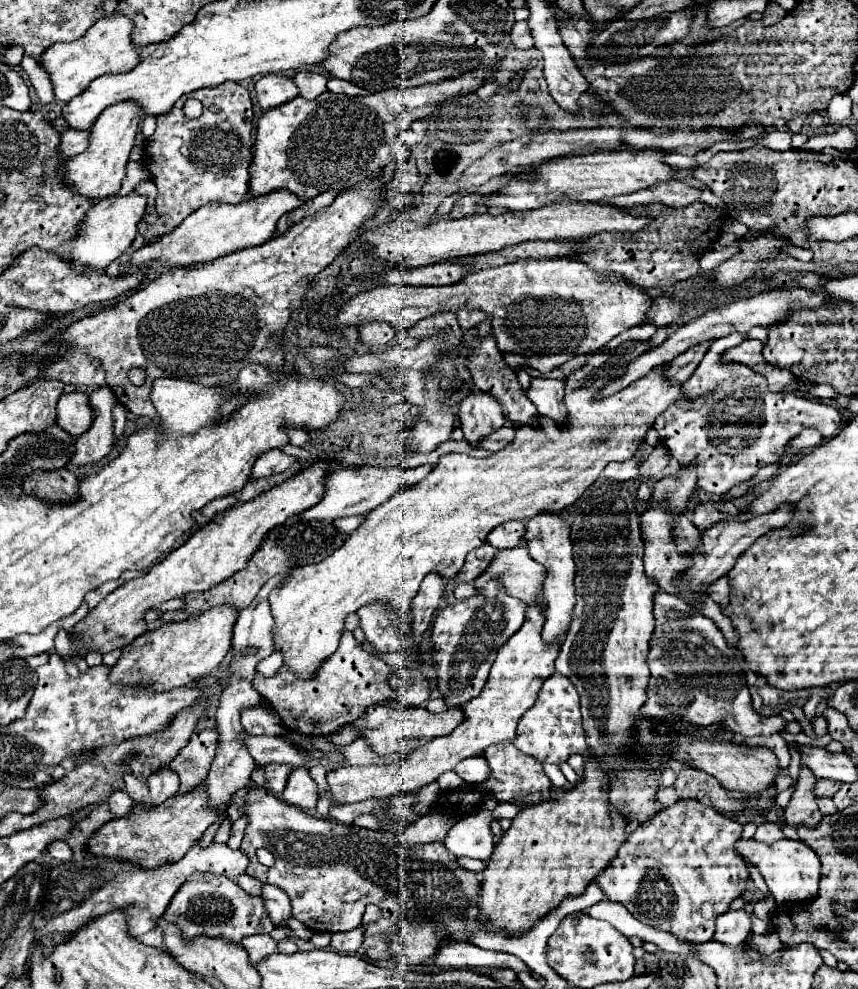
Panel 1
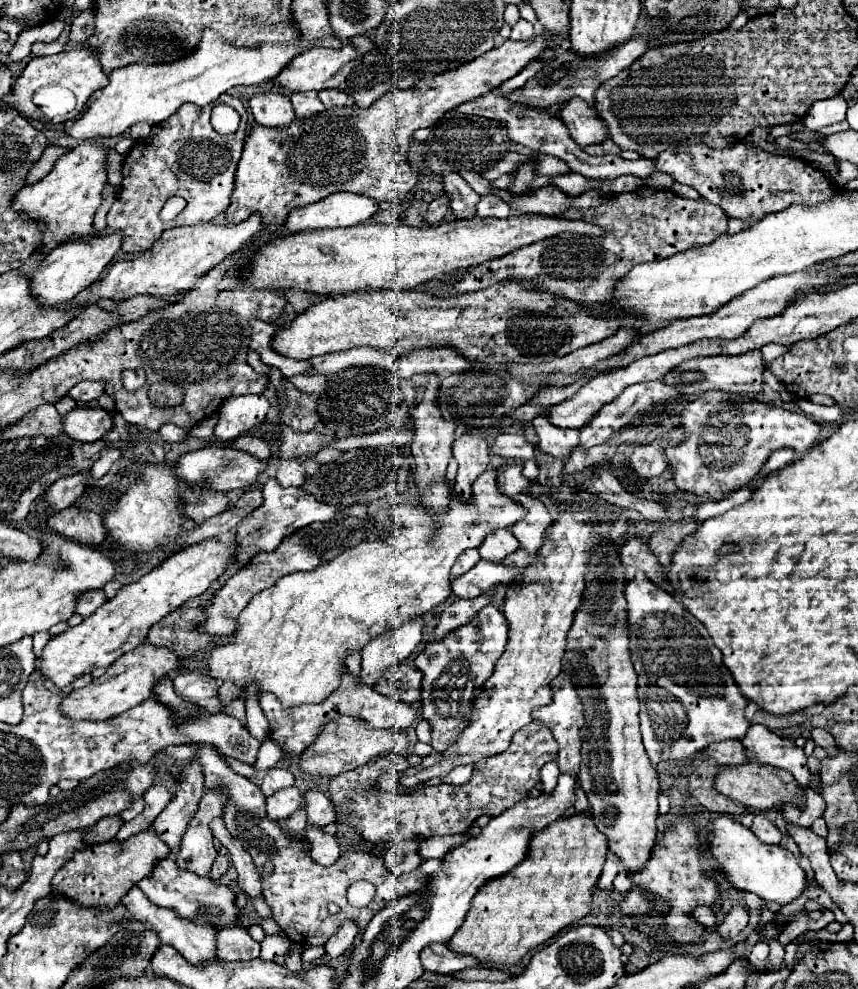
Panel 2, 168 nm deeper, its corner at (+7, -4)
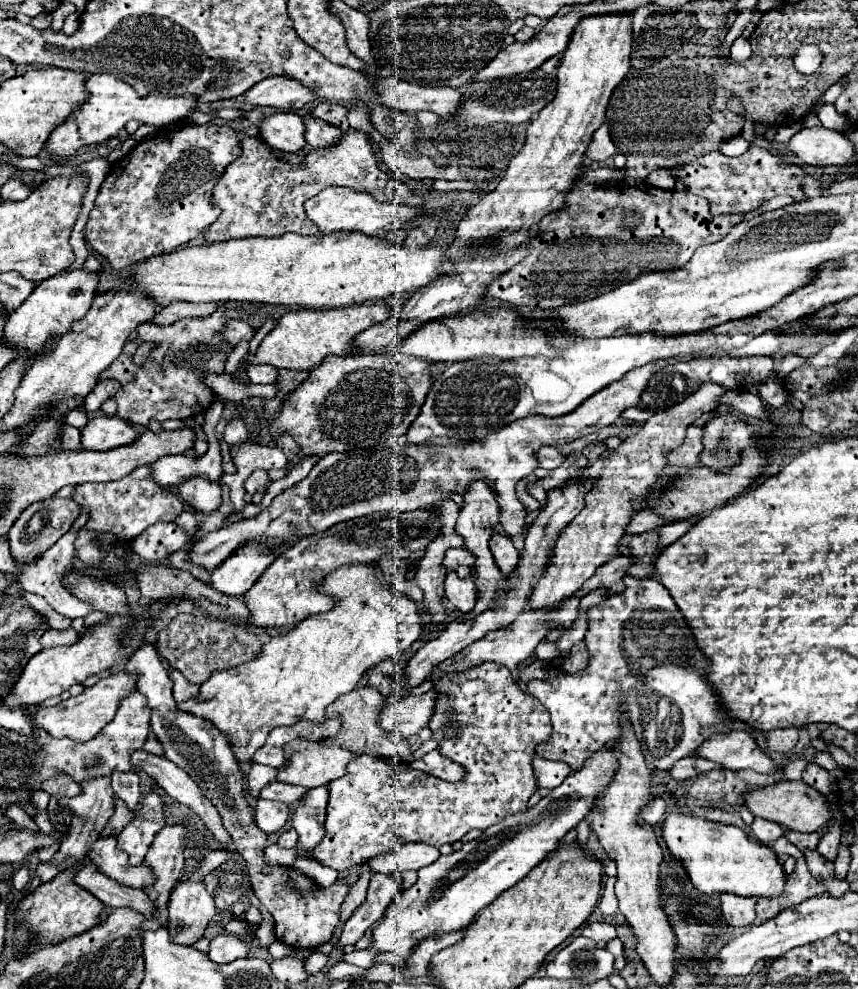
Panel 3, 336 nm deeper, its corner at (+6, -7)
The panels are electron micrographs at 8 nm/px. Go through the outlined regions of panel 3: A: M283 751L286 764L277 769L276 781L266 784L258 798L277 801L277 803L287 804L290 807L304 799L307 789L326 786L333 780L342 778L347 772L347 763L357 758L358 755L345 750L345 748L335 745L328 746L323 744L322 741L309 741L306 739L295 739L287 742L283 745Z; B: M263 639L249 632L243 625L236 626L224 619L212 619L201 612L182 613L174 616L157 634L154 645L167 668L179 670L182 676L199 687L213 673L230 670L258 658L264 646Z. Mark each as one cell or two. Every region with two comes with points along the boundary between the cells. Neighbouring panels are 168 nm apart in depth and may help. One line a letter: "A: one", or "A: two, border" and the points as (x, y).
A: two, border (276, 781), (299, 784), (306, 789)
B: one

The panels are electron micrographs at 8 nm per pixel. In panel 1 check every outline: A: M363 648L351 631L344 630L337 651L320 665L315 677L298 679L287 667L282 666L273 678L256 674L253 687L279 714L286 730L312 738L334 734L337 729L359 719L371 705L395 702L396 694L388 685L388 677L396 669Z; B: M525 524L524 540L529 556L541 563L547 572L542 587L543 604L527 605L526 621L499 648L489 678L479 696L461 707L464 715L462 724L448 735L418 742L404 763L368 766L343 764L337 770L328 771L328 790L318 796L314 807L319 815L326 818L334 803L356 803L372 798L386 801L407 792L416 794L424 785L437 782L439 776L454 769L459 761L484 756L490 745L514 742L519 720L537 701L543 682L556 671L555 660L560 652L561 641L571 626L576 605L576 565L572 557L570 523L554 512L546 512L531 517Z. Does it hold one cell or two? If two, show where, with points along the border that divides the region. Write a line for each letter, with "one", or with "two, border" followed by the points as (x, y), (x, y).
A: one
B: two, border (543, 604), (541, 637), (548, 642), (553, 639), (560, 641)

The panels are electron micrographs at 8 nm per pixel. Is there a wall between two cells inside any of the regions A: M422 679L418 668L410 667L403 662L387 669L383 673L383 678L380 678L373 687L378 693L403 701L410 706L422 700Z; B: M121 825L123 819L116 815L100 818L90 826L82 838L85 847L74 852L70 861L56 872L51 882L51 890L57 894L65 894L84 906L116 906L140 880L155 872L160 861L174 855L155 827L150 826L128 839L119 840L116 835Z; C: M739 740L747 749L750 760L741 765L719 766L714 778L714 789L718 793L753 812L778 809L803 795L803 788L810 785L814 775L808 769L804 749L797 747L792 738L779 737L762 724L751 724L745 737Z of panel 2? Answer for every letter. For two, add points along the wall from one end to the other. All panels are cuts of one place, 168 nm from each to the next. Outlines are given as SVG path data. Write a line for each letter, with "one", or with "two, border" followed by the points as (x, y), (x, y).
A: one
B: two, border (115, 838), (103, 842), (85, 844)
C: two, border (750, 759), (754, 757), (761, 762), (784, 768), (802, 788)

